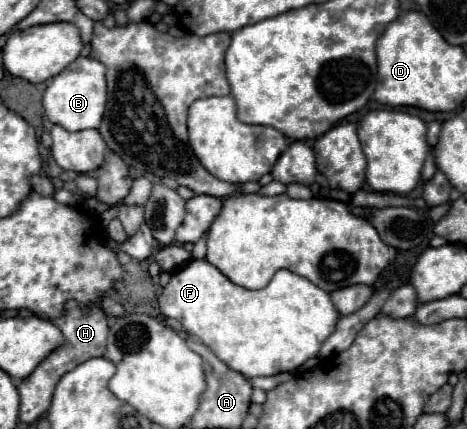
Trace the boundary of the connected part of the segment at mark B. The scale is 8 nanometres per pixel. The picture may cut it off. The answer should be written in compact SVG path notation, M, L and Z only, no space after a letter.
M78 57L60 75L56 75L44 91L42 105L50 123L56 123L68 131L98 129L106 109L106 67L92 57Z

